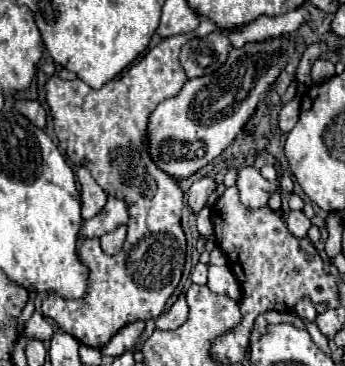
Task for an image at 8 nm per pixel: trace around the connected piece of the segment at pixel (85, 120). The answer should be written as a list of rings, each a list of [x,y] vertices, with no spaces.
[[[202,18],[198,30],[160,40],[140,62],[132,64],[120,78],[106,82],[100,90],[90,88],[78,78],[62,80],[60,76],[52,76],[46,82],[54,130],[60,146],[66,146],[66,156],[76,166],[88,166],[98,184],[112,184],[110,192],[118,192],[120,198],[126,196],[130,208],[124,252],[108,256],[102,252],[98,238],[80,240],[80,258],[90,270],[90,294],[80,300],[50,294],[42,302],[42,314],[84,346],[102,348],[124,324],[138,318],[158,318],[180,282],[186,256],[186,238],[180,226],[184,192],[174,178],[152,162],[144,134],[150,112],[162,100],[176,96],[188,80],[178,62],[180,48],[190,38],[206,36],[214,30],[214,22]]]

